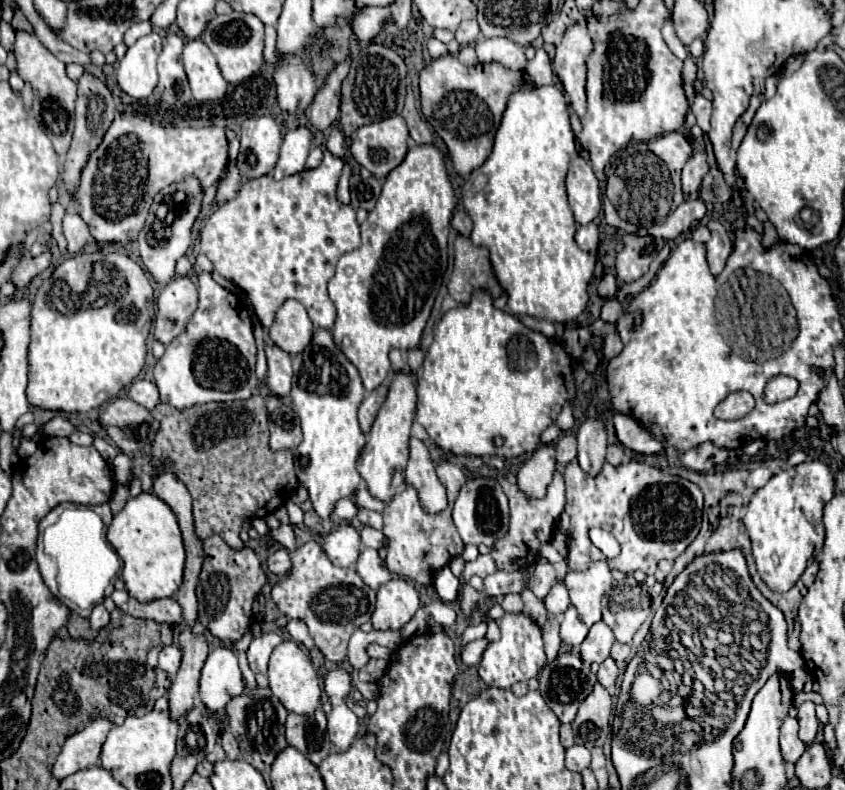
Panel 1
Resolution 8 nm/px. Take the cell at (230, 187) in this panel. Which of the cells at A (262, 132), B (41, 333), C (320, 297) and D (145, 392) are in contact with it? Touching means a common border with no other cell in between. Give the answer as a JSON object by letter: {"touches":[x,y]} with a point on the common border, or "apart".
{"A":{"touches":[239,170]},"B":"apart","C":{"touches":[234,197]},"D":"apart"}

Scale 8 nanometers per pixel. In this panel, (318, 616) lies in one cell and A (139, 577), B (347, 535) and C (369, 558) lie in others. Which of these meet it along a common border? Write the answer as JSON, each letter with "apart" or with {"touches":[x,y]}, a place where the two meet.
{"A":"apart","B":{"touches":[331,560]},"C":{"touches":[363,580]}}

